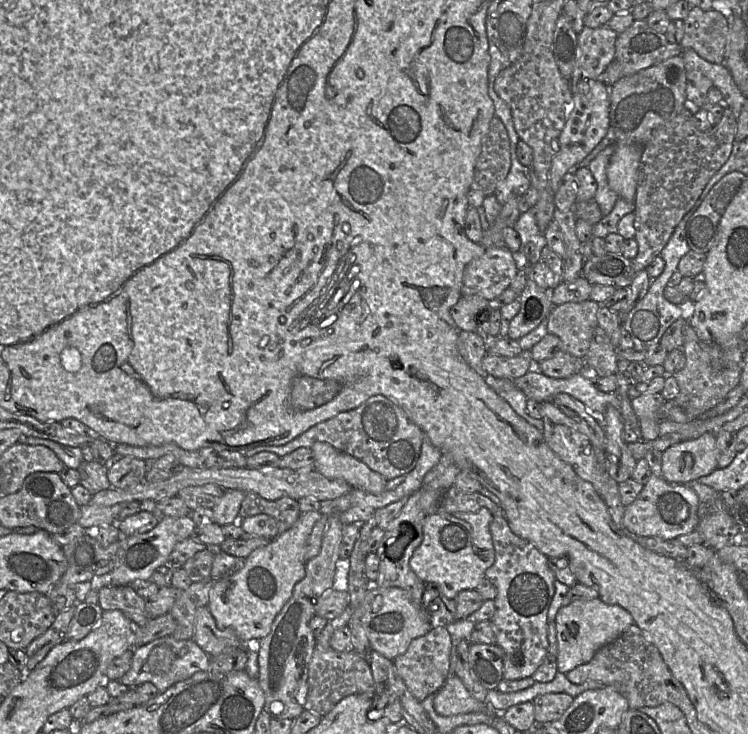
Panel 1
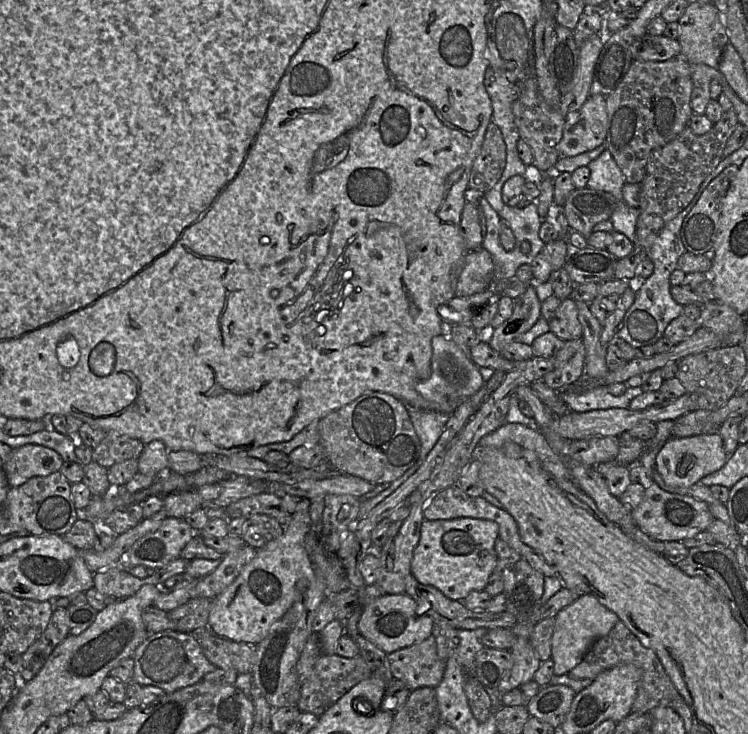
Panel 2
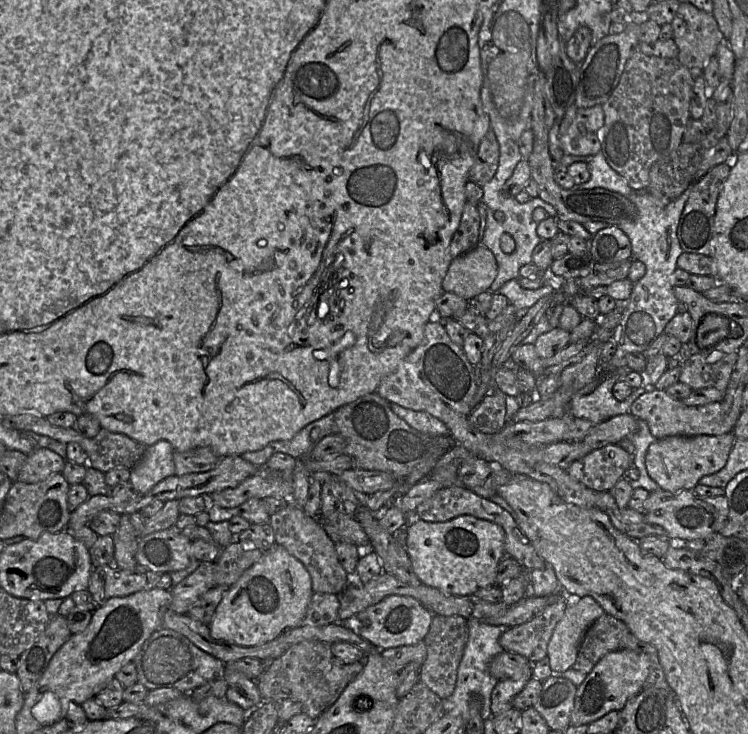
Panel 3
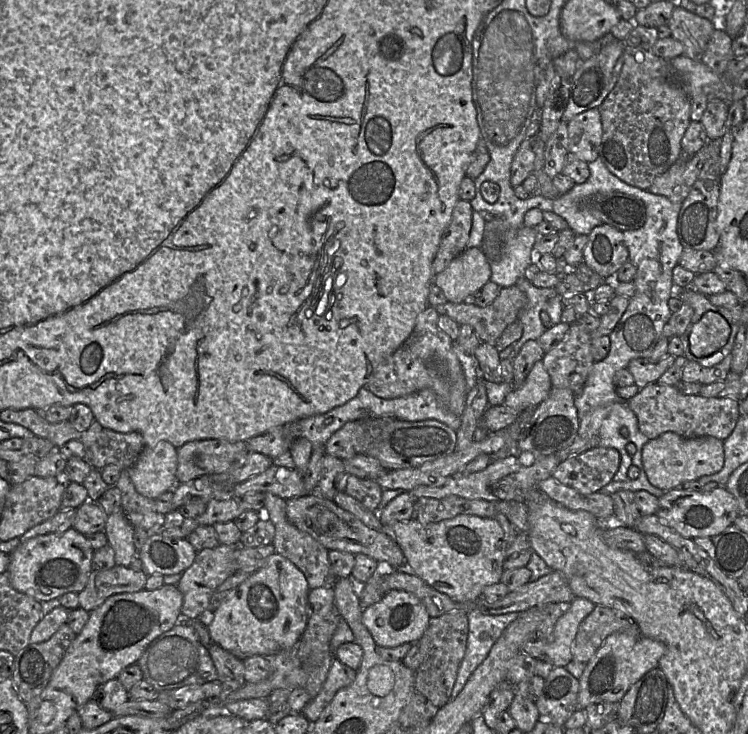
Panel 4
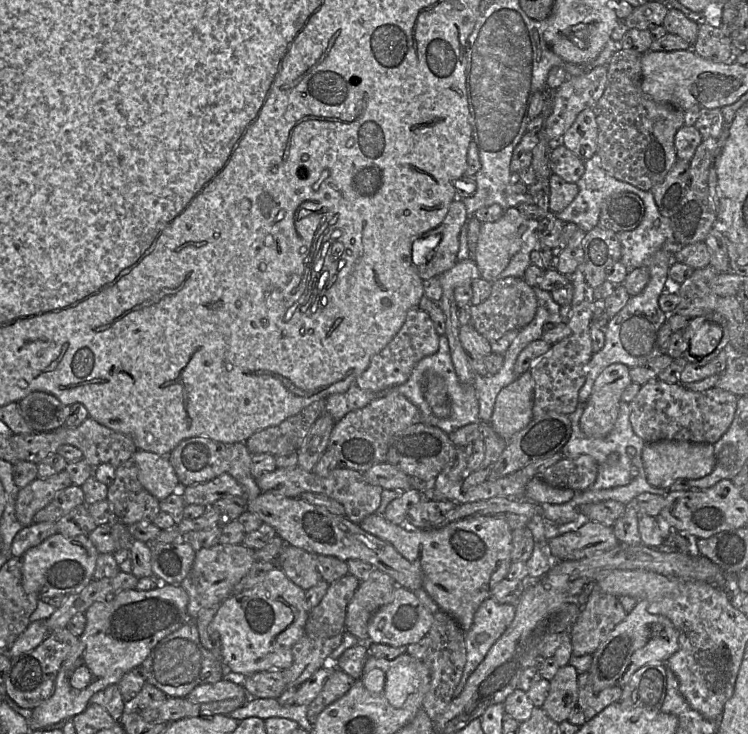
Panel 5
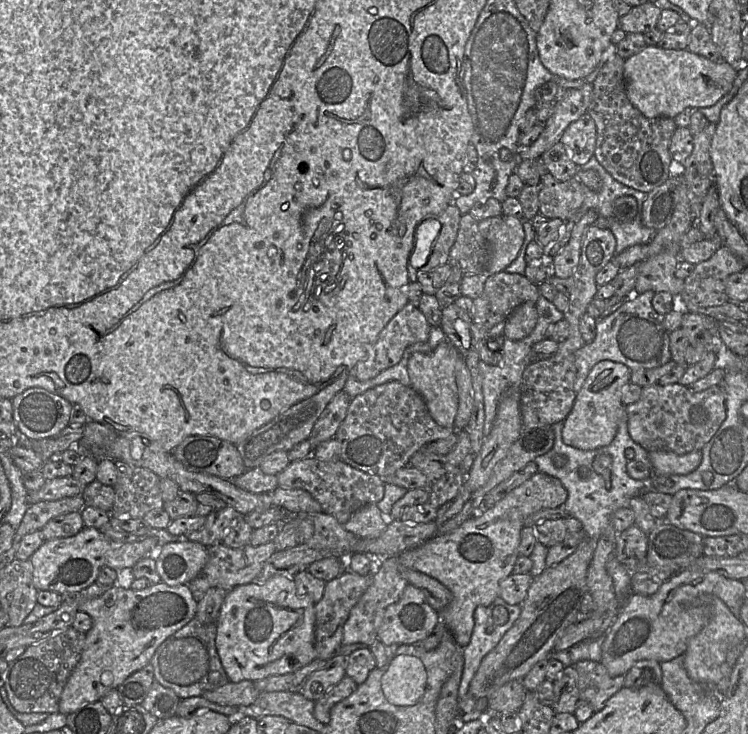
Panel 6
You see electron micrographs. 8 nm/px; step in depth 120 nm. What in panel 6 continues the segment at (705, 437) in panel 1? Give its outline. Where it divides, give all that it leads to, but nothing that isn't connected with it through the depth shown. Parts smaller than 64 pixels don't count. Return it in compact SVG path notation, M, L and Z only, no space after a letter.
M670 451L649 452L649 458L656 476L686 475L693 472L701 463L701 451L678 455Z

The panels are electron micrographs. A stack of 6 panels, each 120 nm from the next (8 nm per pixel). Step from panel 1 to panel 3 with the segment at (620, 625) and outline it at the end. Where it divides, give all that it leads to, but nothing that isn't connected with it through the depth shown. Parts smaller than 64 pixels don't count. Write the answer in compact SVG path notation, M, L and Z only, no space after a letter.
M567 596L566 604L564 616L557 623L547 647L553 673L563 673L572 668L586 631L605 613L591 596Z

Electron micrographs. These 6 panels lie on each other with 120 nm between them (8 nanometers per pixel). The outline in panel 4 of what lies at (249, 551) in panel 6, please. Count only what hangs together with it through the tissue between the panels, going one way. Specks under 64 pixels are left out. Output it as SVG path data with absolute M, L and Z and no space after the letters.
M219 544L215 548L197 552L193 563L182 573L182 577L176 585L183 595L181 607L183 620L204 618L213 593L237 571L236 550L237 546Z

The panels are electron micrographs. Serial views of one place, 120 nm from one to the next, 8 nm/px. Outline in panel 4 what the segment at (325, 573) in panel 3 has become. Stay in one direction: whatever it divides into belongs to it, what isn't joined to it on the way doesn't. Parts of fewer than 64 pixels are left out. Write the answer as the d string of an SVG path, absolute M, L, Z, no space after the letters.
M265 493L265 504L261 515L268 518L274 525L275 533L272 545L276 553L294 563L304 574L310 589L334 586L337 577L328 558L329 550L309 534L292 525L286 516L286 500L272 493Z

